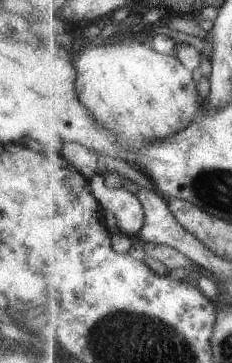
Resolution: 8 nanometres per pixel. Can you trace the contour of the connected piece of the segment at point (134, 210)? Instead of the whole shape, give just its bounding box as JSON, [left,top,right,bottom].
[91,175,145,237]

